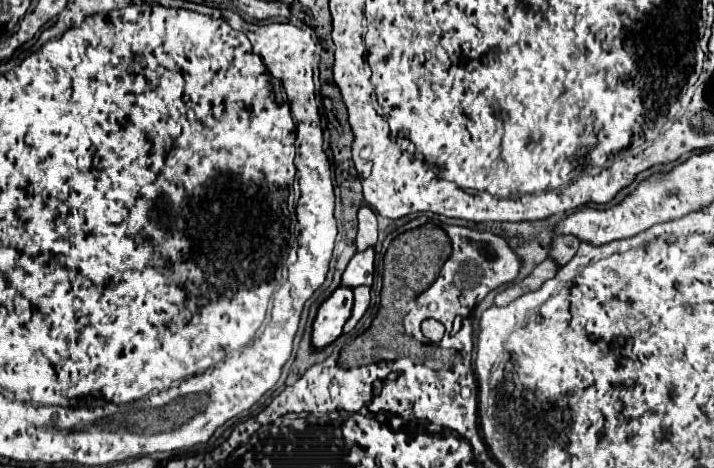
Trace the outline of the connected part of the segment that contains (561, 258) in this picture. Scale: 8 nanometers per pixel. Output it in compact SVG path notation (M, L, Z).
M559 235L553 239L553 247L551 247L549 257L553 257L563 267L577 253L577 247L579 247L579 239L575 235Z

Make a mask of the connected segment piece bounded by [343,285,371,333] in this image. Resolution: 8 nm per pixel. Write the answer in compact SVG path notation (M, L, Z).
M361 285L361 287L353 289L355 303L353 303L353 313L351 313L351 317L349 317L349 321L345 323L345 327L343 327L345 333L349 333L349 331L357 325L357 321L365 315L365 311L367 311L367 307L369 307L369 293L371 293L371 287L367 287L367 285Z

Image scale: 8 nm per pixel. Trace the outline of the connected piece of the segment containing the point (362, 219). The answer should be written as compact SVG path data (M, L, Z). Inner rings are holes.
M365 203L359 209L359 229L357 229L357 251L367 249L369 245L377 243L377 215Z

